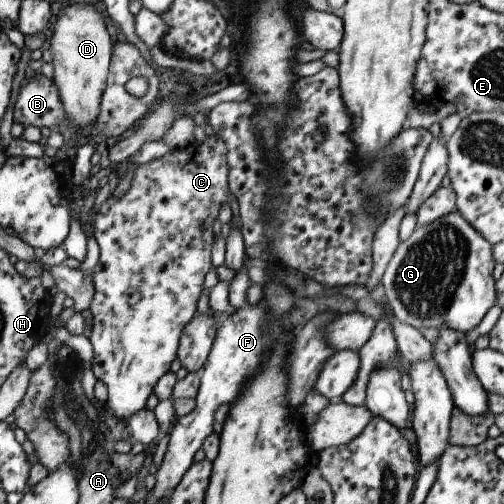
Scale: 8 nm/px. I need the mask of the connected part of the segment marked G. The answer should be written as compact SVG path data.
M455 208L428 225L415 226L411 236L398 243L379 280L392 316L401 324L415 327L419 332L431 327L449 327L463 334L471 332L487 310L496 304L495 281L491 277L495 262L491 256L491 247Z

